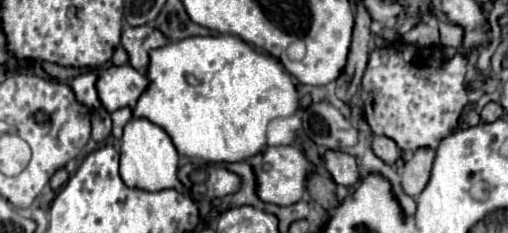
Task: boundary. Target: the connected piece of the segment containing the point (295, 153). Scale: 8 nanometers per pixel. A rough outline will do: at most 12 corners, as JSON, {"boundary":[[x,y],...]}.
{"boundary":[[295,146],[253,164],[257,196],[279,206],[305,194],[311,166]]}

